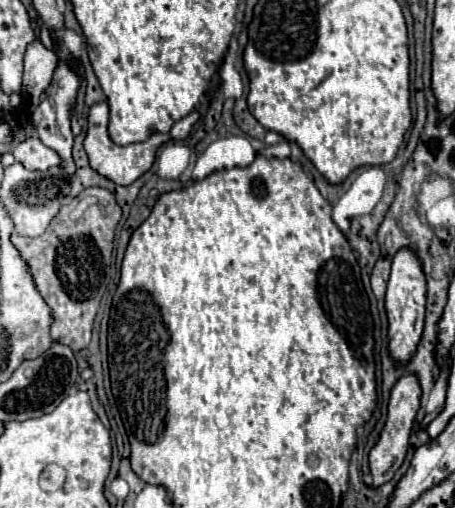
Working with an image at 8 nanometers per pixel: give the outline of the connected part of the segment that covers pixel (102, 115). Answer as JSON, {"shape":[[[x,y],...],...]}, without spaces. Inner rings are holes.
{"shape":[[[105,101],[101,103],[95,103],[91,105],[89,109],[89,117],[87,117],[87,133],[85,133],[85,141],[83,141],[83,147],[85,147],[85,153],[89,157],[89,165],[103,177],[111,179],[115,185],[131,185],[135,179],[139,179],[145,171],[149,171],[149,167],[153,165],[155,161],[155,153],[157,149],[167,143],[171,139],[171,135],[161,135],[161,133],[155,133],[153,137],[149,137],[147,143],[133,143],[133,145],[125,145],[125,147],[119,147],[115,145],[111,139],[109,139],[109,133],[107,133],[107,121],[109,121],[109,107]]]}

